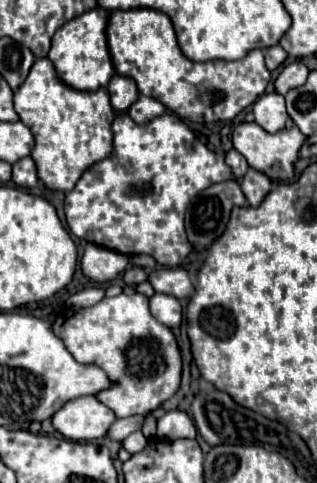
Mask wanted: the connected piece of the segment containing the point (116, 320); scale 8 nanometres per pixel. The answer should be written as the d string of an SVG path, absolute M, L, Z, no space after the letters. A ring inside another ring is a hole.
M141 293L103 297L97 305L77 311L65 309L53 321L53 333L79 363L105 369L109 379L117 383L97 393L97 399L107 405L117 419L151 413L179 389L181 355L177 341L169 327L153 319L149 313L149 299Z

